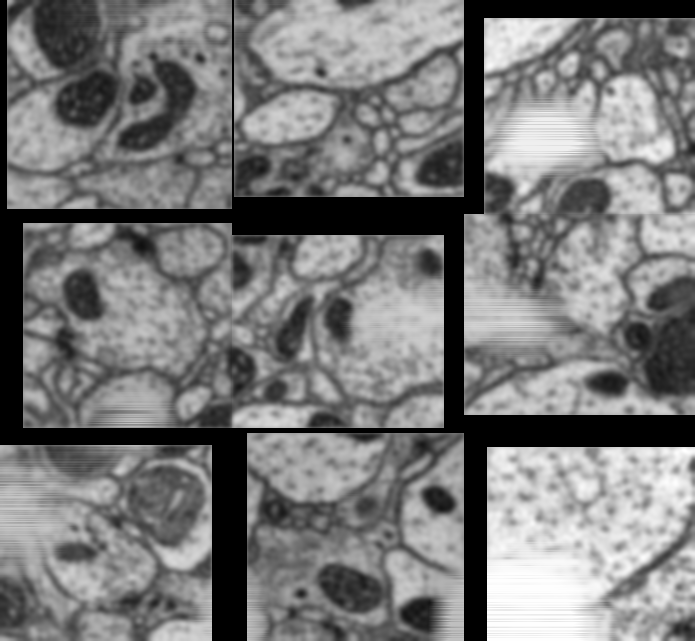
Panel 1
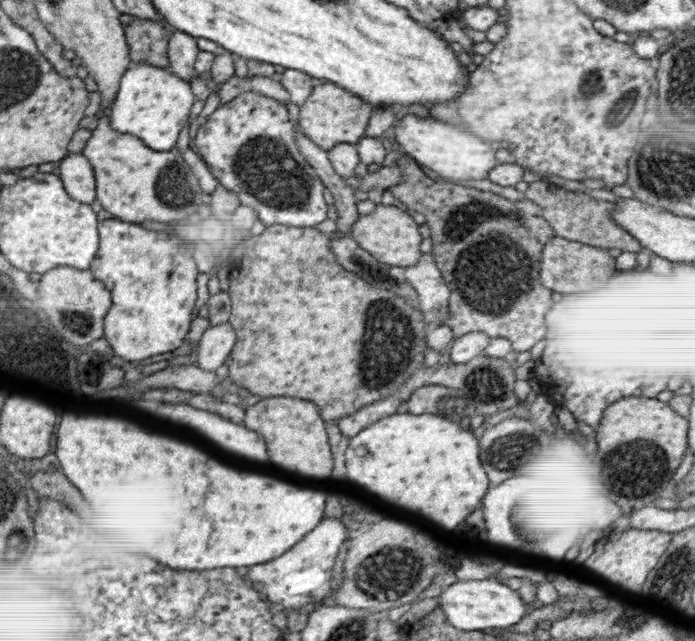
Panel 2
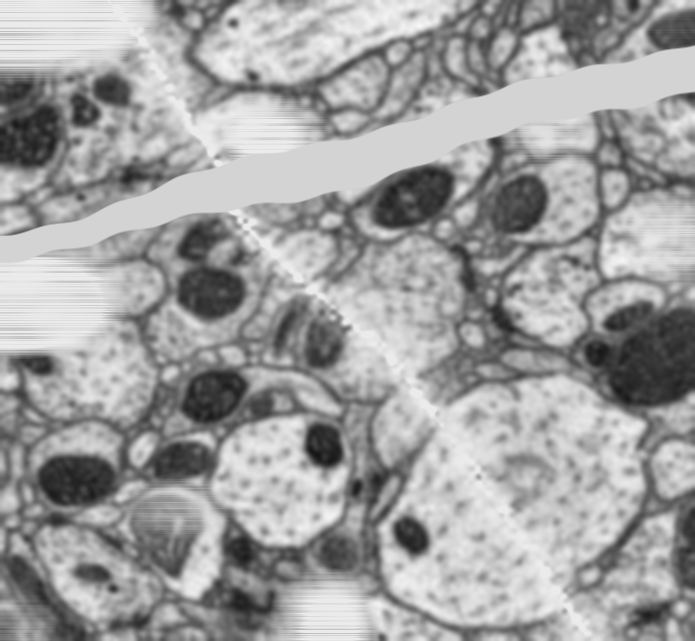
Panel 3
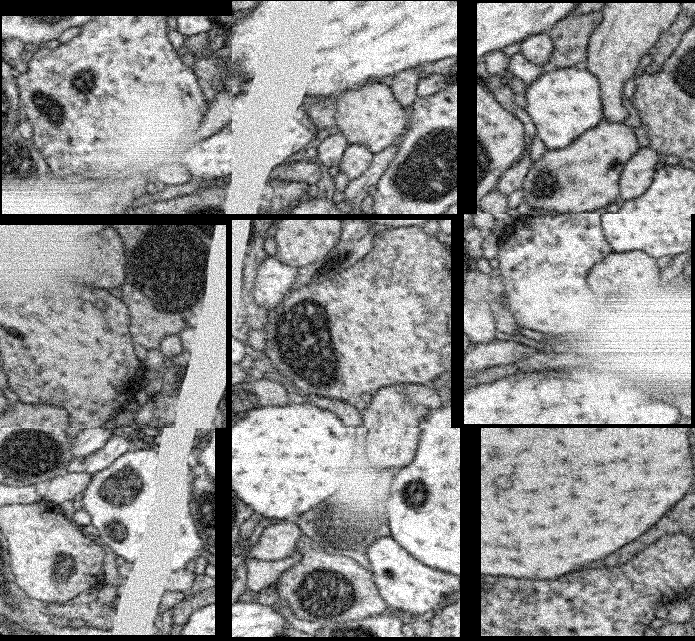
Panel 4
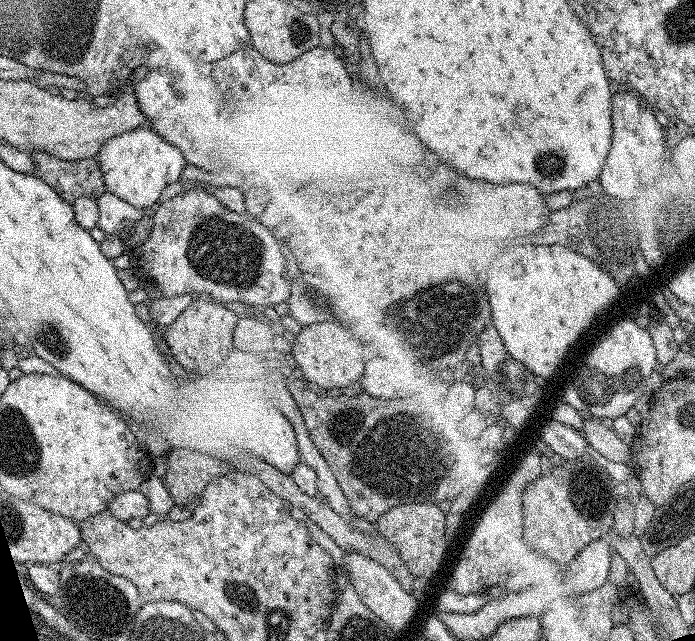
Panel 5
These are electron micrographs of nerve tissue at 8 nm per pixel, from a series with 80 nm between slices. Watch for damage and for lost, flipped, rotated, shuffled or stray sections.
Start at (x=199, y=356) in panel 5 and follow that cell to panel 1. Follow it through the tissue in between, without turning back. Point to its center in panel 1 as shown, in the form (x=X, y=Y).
(x=433, y=85)

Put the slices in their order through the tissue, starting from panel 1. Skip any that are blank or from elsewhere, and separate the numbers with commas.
1, 3, 2, 4, 5

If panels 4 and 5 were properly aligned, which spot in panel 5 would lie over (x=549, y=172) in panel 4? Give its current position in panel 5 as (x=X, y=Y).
(x=205, y=156)

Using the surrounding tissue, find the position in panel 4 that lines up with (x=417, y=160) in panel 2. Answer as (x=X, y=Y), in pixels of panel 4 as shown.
(x=288, y=159)

